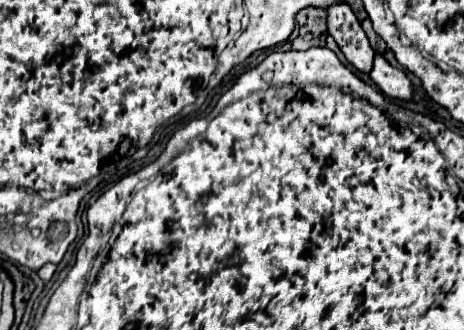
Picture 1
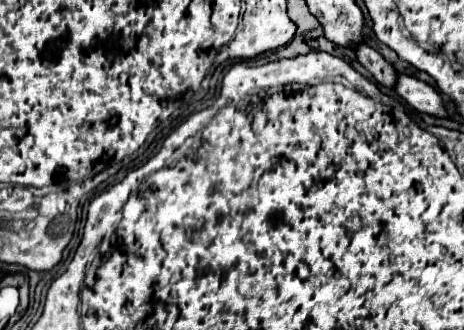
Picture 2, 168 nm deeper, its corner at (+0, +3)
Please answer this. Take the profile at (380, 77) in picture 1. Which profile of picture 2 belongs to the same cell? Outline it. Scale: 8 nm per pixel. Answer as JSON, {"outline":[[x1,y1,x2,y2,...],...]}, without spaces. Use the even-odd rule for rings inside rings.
{"outline":[[396,73,396,83,394,83,394,91,408,101,416,111,422,113,430,113,436,117,444,117,444,105,440,99,440,93,436,93,430,85,426,85,424,81,404,75,404,73]]}

